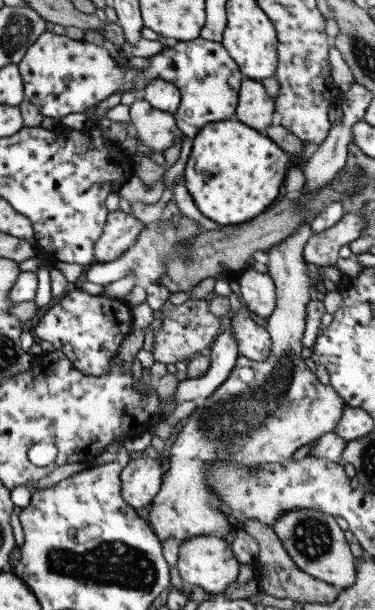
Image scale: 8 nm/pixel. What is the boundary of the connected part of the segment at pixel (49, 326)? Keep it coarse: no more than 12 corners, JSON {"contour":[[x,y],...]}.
{"contour":[[65,292],[32,329],[88,375],[128,337],[121,299]]}

